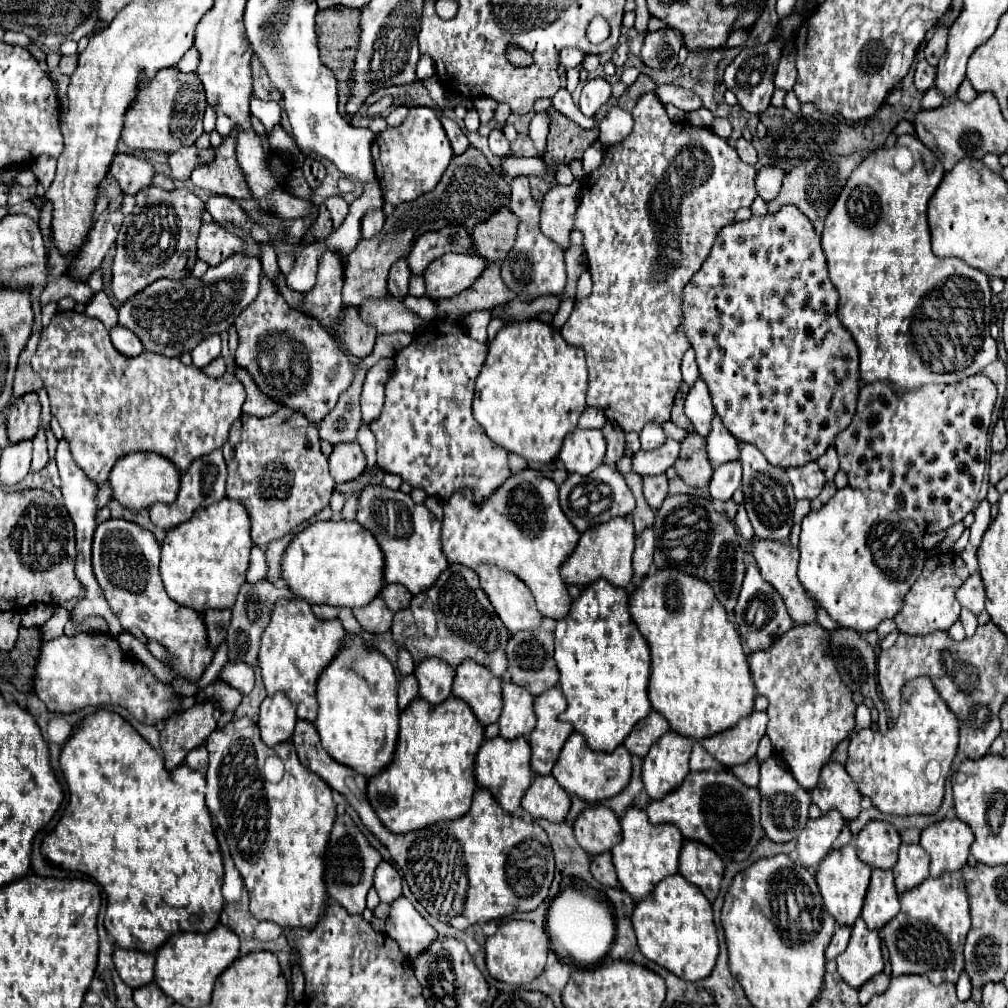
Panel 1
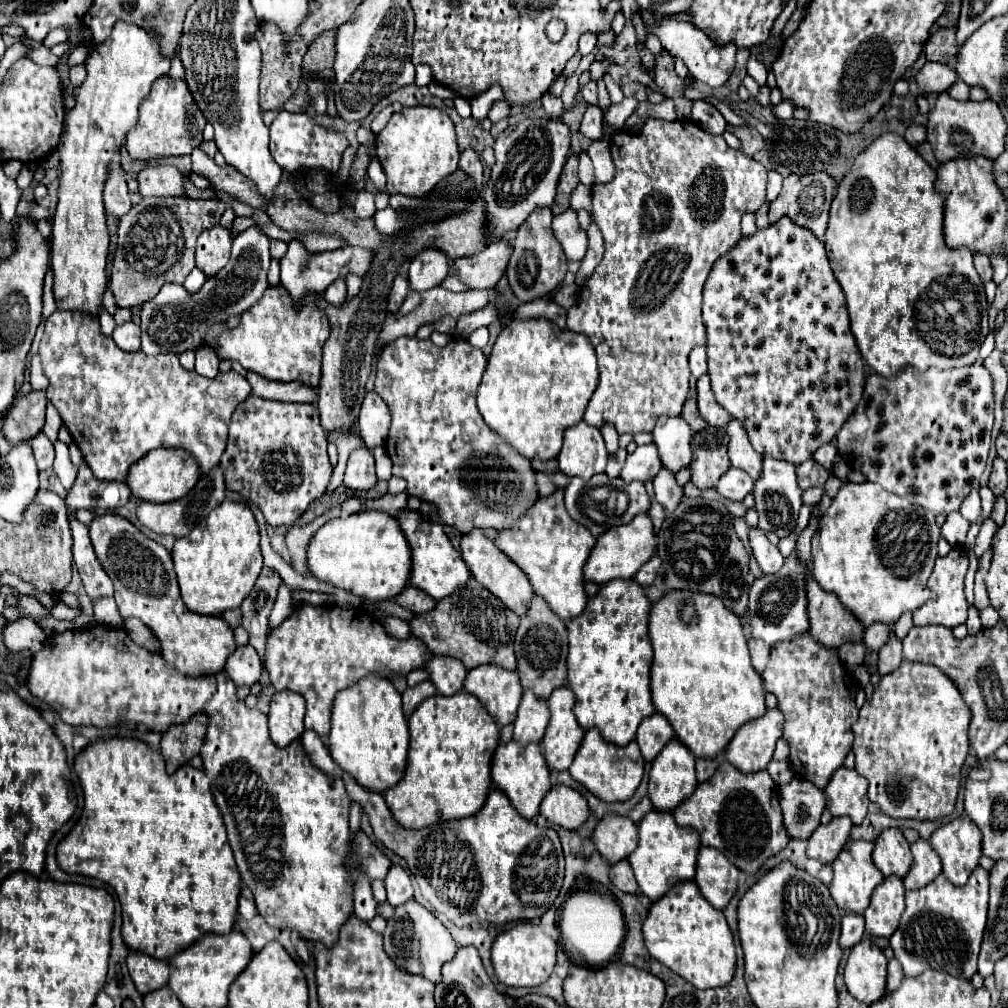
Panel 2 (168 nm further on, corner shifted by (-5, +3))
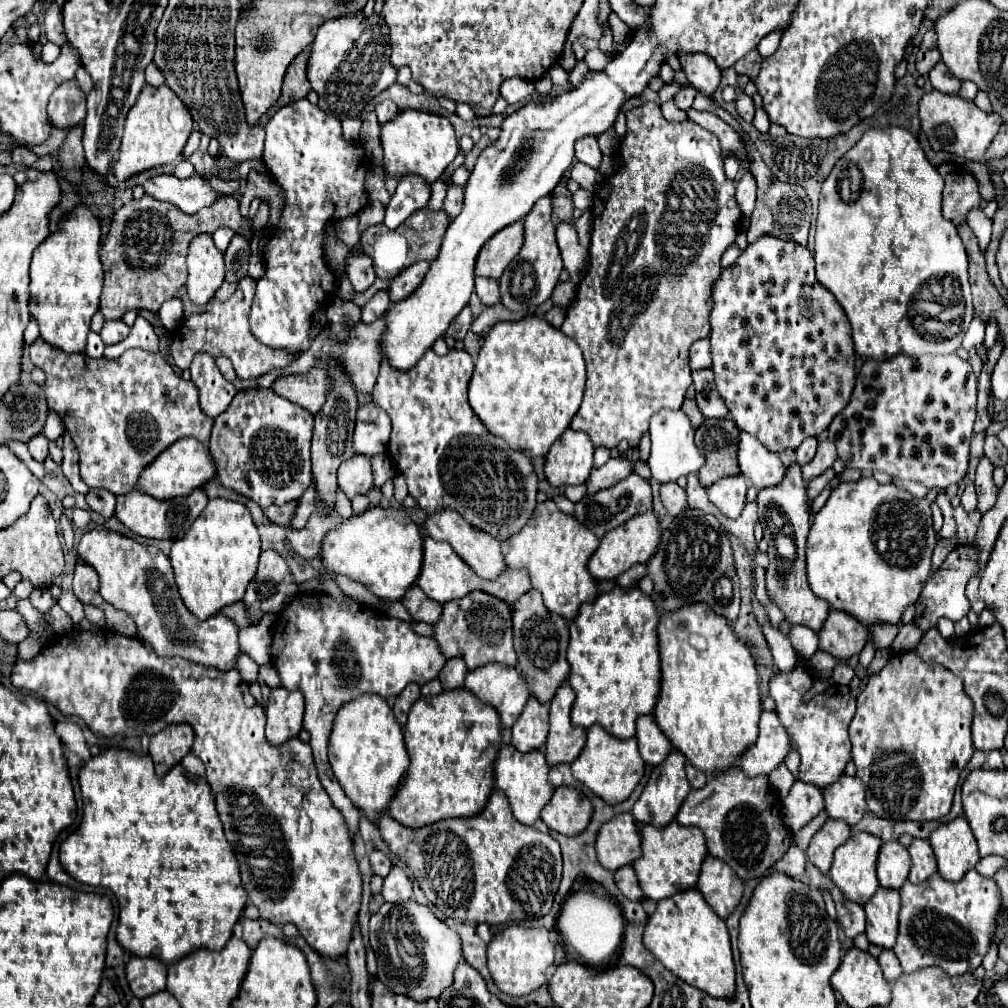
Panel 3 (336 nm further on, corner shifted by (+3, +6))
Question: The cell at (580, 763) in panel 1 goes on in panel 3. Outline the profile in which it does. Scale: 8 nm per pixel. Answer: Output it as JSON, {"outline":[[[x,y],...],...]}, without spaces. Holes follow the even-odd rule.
{"outline":[[[592,725],[588,729],[586,745],[570,767],[572,767],[572,775],[578,781],[582,781],[588,789],[592,789],[598,797],[602,797],[610,805],[622,803],[626,797],[630,797],[630,793],[634,791],[634,787],[640,783],[644,775],[644,761],[638,753],[634,737],[624,741],[610,737],[610,733],[606,733],[600,725]]]}

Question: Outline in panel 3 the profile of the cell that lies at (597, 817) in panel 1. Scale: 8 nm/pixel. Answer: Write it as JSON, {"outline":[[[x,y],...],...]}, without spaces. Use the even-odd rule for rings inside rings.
{"outline":[[[620,813],[600,827],[596,837],[596,853],[598,853],[600,865],[610,871],[620,869],[622,865],[630,865],[634,859],[640,857],[640,831],[634,825],[632,813]]]}

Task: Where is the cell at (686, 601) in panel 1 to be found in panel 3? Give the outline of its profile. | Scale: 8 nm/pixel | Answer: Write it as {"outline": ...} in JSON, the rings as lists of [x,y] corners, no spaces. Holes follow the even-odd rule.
{"outline":[[[690,603],[672,611],[664,611],[658,621],[658,647],[662,663],[660,695],[654,707],[654,719],[666,733],[670,743],[686,755],[686,759],[706,773],[728,769],[748,745],[758,737],[758,719],[762,713],[762,703],[756,687],[756,667],[754,659],[734,631],[730,629],[726,617],[716,615],[706,603]],[[690,635],[700,635],[706,641],[706,649],[696,649],[690,645]]]}

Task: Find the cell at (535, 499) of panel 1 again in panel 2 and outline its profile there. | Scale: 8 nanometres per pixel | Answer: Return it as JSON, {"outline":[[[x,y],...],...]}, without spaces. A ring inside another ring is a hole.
{"outline":[[[562,488],[550,498],[538,498],[536,504],[516,521],[512,530],[498,532],[496,540],[496,546],[524,570],[534,592],[540,594],[550,610],[562,620],[582,614],[582,608],[588,602],[582,570],[594,544],[596,538],[586,528],[580,528],[566,512]]]}

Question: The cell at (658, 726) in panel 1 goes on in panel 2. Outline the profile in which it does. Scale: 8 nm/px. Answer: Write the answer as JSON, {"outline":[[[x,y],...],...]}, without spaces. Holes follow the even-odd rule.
{"outline":[[[656,712],[656,714],[648,716],[646,720],[642,720],[642,724],[638,726],[636,742],[642,750],[644,760],[652,762],[672,738],[674,738],[674,730],[672,730],[670,722],[666,720],[666,716],[660,716]]]}

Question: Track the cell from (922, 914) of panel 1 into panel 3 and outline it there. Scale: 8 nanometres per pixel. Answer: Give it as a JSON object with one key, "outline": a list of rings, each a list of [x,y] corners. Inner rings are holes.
{"outline":[[[970,869],[958,883],[950,883],[936,873],[922,885],[914,885],[906,881],[900,887],[900,895],[902,895],[902,909],[900,909],[900,923],[898,923],[898,939],[892,951],[900,959],[904,973],[914,973],[922,967],[936,965],[942,967],[948,975],[964,975],[974,971],[982,963],[1000,909],[1000,893],[992,879],[980,875],[976,869]]]}

